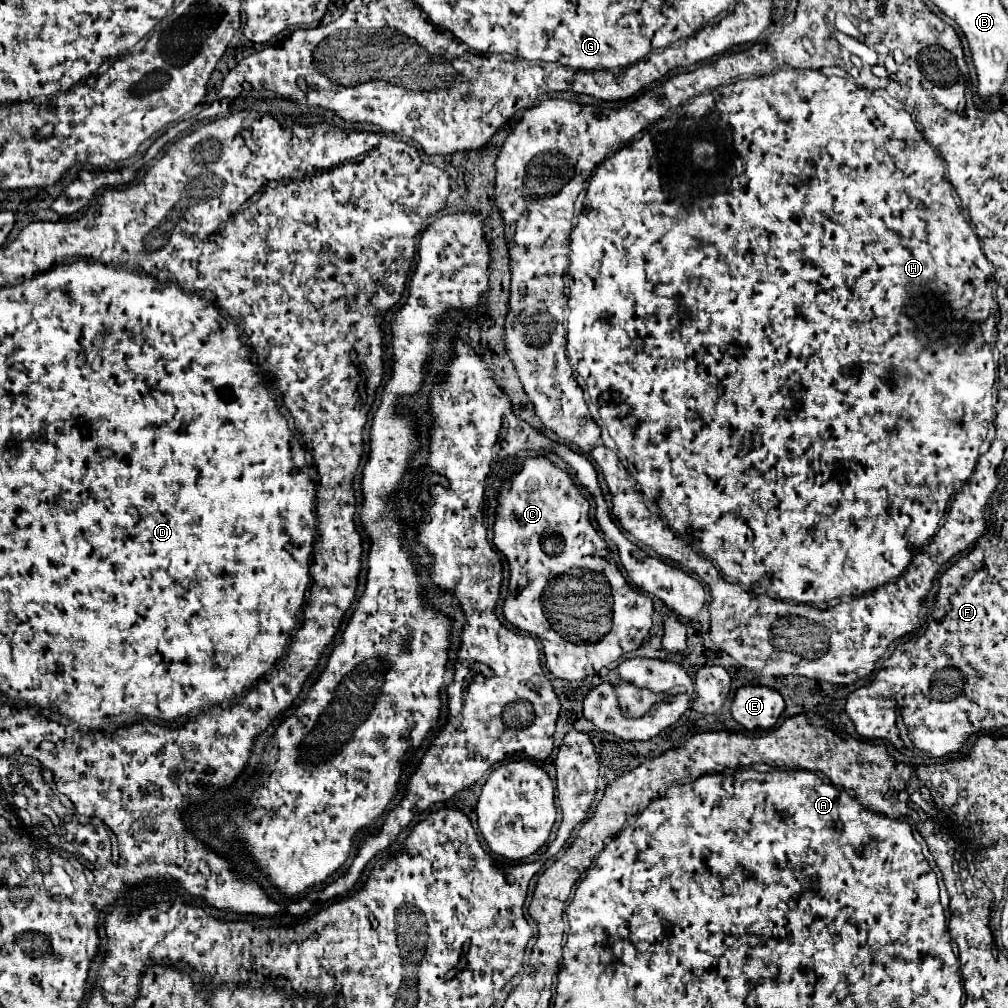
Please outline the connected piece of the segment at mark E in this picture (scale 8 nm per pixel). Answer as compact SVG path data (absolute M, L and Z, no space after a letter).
M742 686L734 694L732 716L746 730L768 730L784 710L782 696L766 686Z

